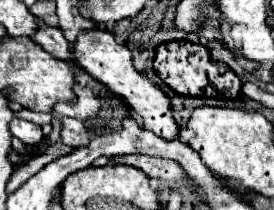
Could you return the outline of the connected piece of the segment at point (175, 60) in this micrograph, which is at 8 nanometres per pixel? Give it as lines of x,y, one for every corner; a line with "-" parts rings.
164,42
156,46
154,72
176,92
184,96
212,96
212,98
240,98
240,78
222,62
214,60
210,50
194,42

